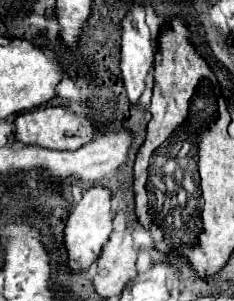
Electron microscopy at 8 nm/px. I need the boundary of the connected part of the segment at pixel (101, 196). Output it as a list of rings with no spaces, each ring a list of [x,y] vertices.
[[[92,186],[84,192],[82,200],[74,206],[64,230],[64,244],[70,256],[68,262],[70,268],[74,272],[84,272],[100,256],[100,250],[104,242],[108,242],[110,232],[112,232],[112,192],[104,186]]]

